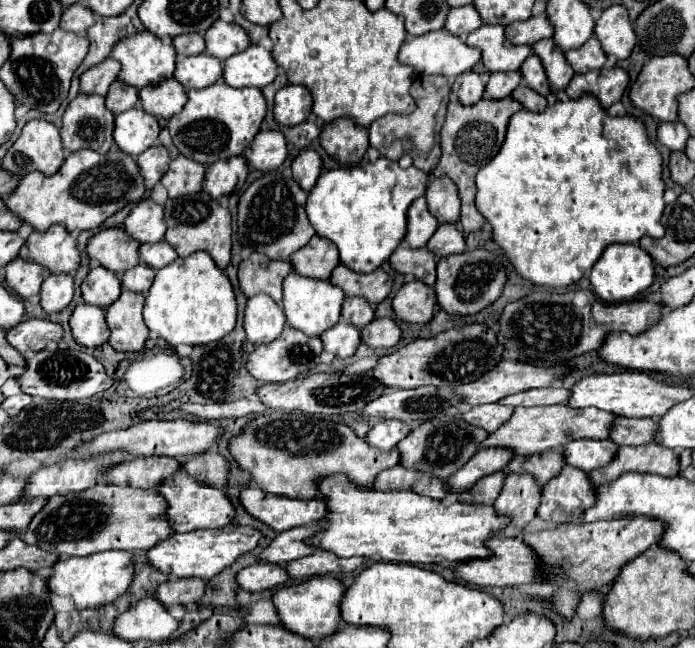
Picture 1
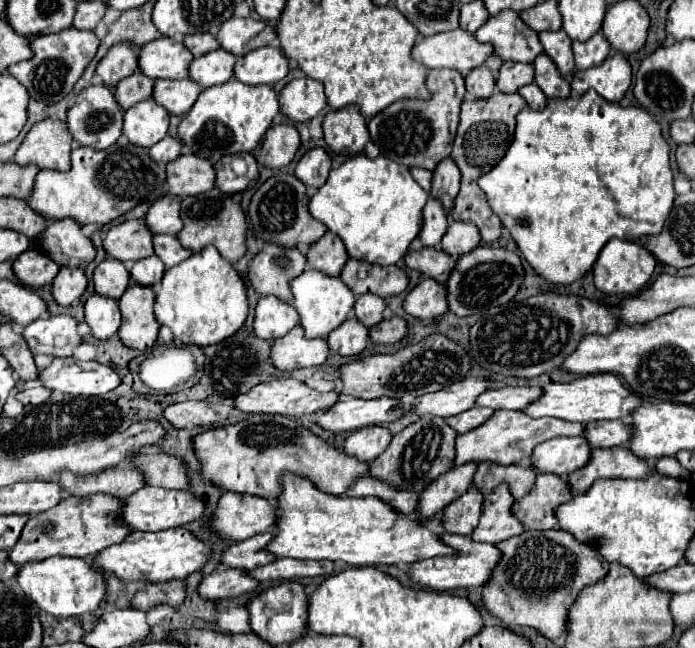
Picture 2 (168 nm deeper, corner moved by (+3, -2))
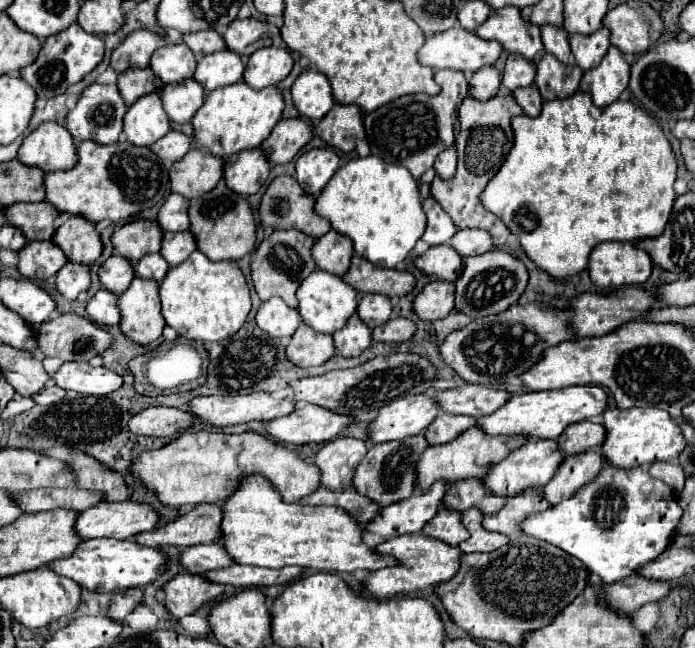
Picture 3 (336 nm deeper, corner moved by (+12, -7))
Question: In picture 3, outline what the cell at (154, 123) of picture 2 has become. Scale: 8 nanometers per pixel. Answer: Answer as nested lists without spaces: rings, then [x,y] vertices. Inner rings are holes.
[[[158,93],[140,97],[128,107],[124,117],[124,133],[134,145],[154,145],[170,131],[170,119],[162,107]]]

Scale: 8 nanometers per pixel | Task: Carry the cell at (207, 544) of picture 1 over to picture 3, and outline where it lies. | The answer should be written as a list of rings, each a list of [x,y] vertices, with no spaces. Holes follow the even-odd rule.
[[[86,539],[80,543],[74,553],[66,559],[56,559],[50,563],[58,575],[68,577],[80,585],[80,589],[92,593],[116,593],[130,587],[144,587],[156,581],[166,569],[166,557],[158,549],[140,547],[134,541],[118,539]]]

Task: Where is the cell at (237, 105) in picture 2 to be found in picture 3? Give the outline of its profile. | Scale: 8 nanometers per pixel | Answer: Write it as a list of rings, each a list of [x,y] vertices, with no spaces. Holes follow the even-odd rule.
[[[236,83],[214,89],[206,95],[204,107],[200,107],[196,117],[192,119],[194,137],[198,139],[196,147],[224,159],[244,149],[256,149],[280,121],[284,105],[286,103],[278,87],[264,87],[256,91],[246,83]]]

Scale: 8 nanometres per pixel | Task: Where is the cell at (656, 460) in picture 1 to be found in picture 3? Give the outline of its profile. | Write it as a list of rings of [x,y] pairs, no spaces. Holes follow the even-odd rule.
[[[598,451],[564,457],[560,467],[556,469],[556,475],[542,489],[544,499],[550,505],[556,505],[572,497],[584,483],[590,483],[592,479],[596,479],[596,475],[604,465],[606,465],[604,457]]]

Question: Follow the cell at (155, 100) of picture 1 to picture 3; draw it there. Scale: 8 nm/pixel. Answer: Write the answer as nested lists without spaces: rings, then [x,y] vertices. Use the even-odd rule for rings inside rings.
[[[188,79],[184,83],[166,85],[160,97],[168,117],[174,123],[188,123],[202,107],[206,93],[204,93],[204,87],[200,87],[194,79]]]

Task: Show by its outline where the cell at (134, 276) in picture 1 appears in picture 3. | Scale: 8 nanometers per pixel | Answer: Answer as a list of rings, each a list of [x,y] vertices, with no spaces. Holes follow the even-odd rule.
[[[152,253],[144,259],[140,259],[136,263],[136,275],[142,277],[142,279],[154,279],[160,283],[160,279],[166,277],[170,265],[166,263],[166,259],[160,255],[160,253]]]

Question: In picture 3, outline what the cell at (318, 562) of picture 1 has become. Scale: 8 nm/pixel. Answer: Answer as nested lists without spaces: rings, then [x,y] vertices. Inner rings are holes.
[[[230,565],[222,569],[212,569],[202,577],[218,585],[234,585],[240,589],[246,587],[264,587],[264,585],[288,585],[302,573],[302,567],[248,567],[248,565]]]

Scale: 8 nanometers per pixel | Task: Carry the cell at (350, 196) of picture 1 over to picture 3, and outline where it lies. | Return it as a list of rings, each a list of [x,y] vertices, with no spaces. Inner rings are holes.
[[[374,155],[352,159],[340,167],[320,193],[316,213],[330,219],[334,231],[350,235],[356,255],[368,259],[376,267],[400,265],[426,229],[426,215],[416,179],[406,167],[384,163]]]

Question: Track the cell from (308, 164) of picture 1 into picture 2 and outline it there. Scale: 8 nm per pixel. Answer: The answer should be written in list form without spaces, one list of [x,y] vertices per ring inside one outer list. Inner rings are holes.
[[[323,148],[307,150],[295,166],[295,176],[313,192],[325,184],[331,170],[331,160]]]

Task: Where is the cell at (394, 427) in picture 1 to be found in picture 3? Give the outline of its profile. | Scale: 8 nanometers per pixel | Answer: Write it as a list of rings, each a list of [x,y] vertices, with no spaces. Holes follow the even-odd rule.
[[[336,437],[328,441],[316,455],[314,465],[320,469],[320,483],[330,491],[340,491],[352,485],[352,475],[364,459],[368,447],[362,439]]]

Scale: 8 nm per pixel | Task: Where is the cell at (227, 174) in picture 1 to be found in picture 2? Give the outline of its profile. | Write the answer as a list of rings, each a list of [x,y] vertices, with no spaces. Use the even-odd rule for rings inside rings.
[[[233,154],[233,156],[225,156],[215,164],[215,188],[223,190],[225,194],[239,194],[245,192],[249,188],[255,186],[255,182],[259,180],[259,166],[253,158],[253,154]],[[235,160],[243,160],[245,162],[245,170],[237,172],[233,168]]]

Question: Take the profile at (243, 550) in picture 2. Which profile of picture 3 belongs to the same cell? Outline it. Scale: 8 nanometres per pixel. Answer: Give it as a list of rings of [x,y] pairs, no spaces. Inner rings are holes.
[[[202,543],[202,545],[184,547],[178,555],[178,561],[180,567],[192,575],[202,575],[206,571],[232,565],[228,555],[220,551],[220,543]]]

